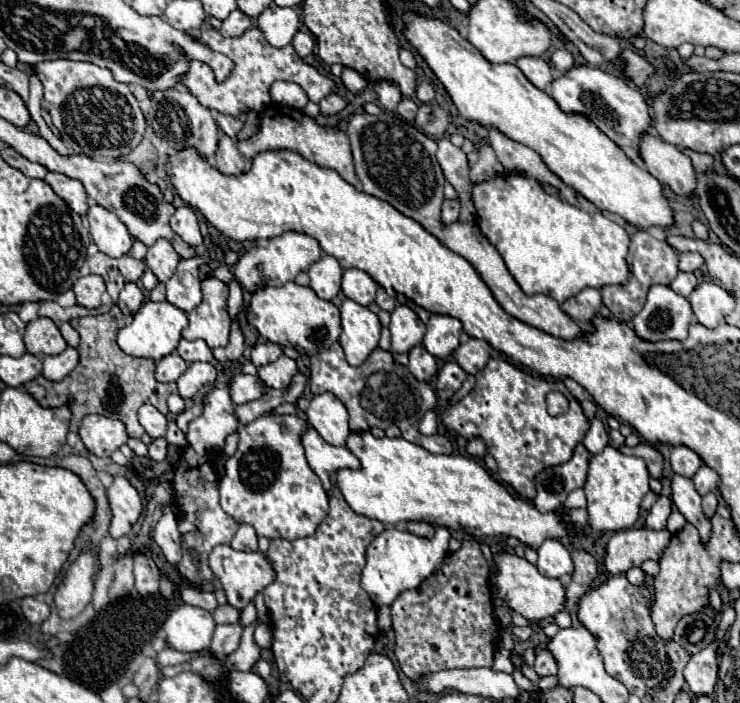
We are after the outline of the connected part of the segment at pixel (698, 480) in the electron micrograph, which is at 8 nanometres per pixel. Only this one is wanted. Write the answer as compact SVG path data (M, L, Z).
M703 465L703 467L697 471L697 475L693 477L693 483L695 483L695 489L697 489L699 495L707 495L707 493L711 493L711 491L717 491L719 475L717 475L713 469L709 469L707 465Z

